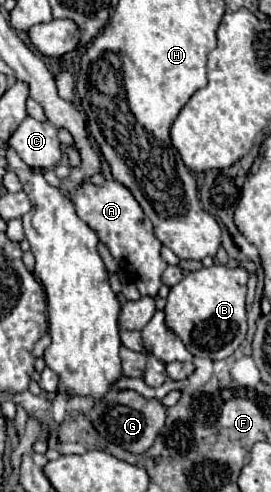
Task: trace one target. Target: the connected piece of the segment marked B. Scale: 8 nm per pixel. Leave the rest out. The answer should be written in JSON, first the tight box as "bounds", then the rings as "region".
{"bounds":[165,265,249,361],"region":[[[213,265],[187,273],[177,285],[171,287],[165,305],[165,325],[183,341],[193,357],[221,361],[233,355],[233,351],[241,345],[247,333],[247,279],[249,273],[245,269]]]}

